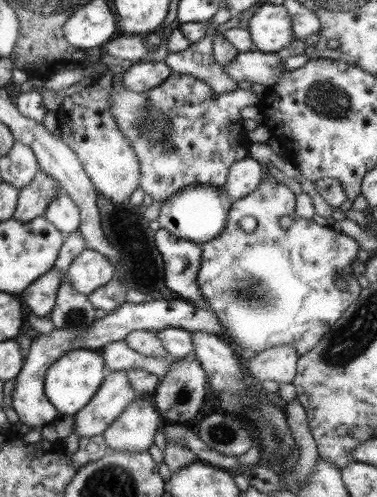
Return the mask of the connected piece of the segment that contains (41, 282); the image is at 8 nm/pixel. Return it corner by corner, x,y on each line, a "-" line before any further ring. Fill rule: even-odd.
52,266
48,272
40,275
19,294
19,300
24,303
28,312
37,317
48,317
62,282
60,275
62,273

